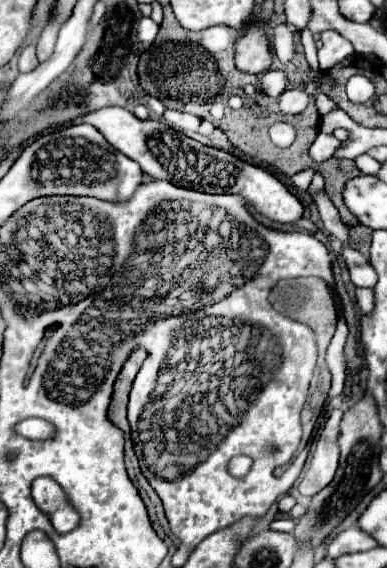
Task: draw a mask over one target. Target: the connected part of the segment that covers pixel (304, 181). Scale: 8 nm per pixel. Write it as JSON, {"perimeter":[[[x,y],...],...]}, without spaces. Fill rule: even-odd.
{"perimeter":[[[312,170],[298,172],[298,174],[292,176],[292,182],[294,182],[294,186],[298,186],[298,188],[302,188],[302,190],[308,190],[308,186],[310,186],[310,182],[312,182],[312,176],[314,176]]]}

